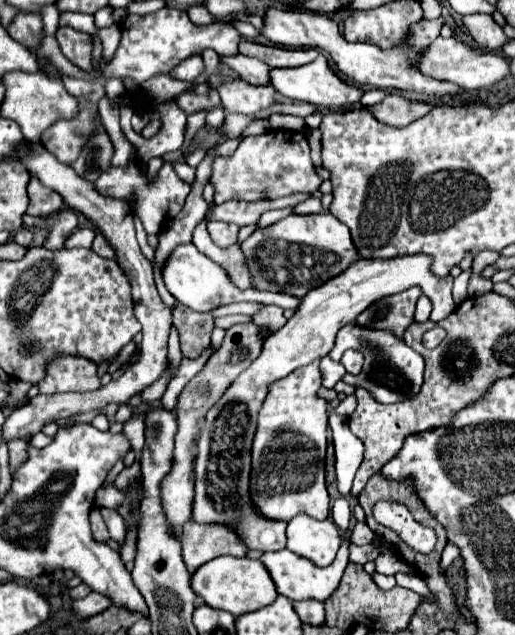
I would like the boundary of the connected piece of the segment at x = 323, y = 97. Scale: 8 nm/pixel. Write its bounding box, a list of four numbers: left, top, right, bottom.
[270,55,362,109]

